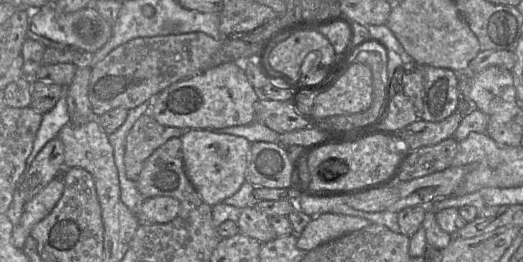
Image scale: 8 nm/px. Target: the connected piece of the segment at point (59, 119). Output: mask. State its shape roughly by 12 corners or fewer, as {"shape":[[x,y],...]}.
{"shape":[[64,94],[42,114],[26,170],[71,121]]}

